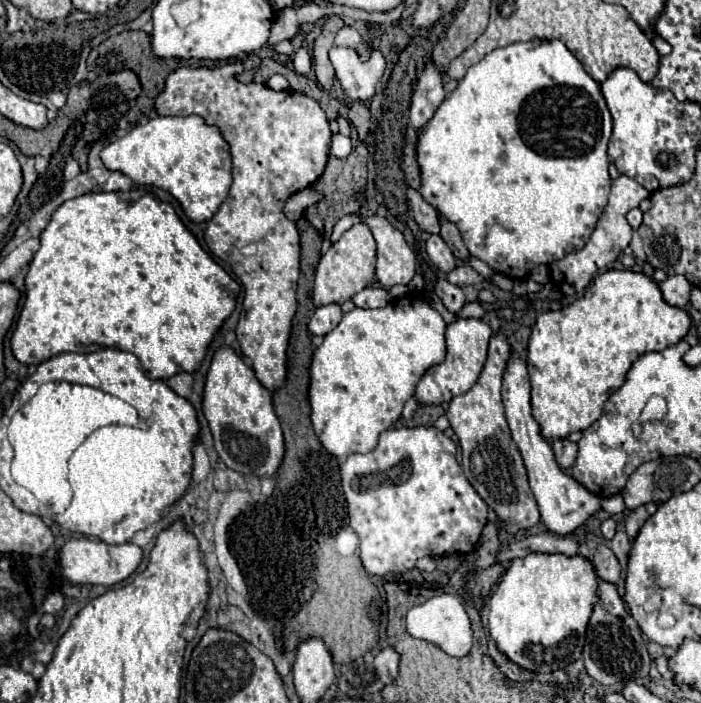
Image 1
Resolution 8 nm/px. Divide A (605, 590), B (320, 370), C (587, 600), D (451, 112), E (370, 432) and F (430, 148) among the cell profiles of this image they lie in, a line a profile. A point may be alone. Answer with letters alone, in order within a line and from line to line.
A
B E
C
D F

